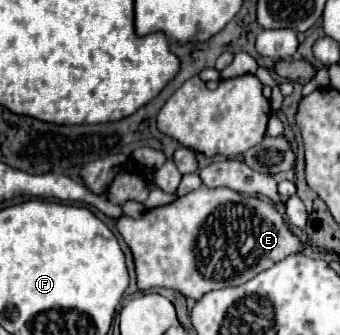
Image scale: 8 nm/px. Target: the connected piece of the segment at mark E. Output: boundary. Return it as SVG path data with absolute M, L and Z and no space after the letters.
M201 186L195 192L189 192L187 196L181 196L167 206L143 212L139 218L121 216L119 220L115 220L115 226L133 252L139 290L165 286L193 300L199 300L199 296L211 290L219 290L225 286L241 286L259 272L283 260L285 256L303 252L303 242L289 230L287 222L273 204L259 200L257 196L239 194L229 188Z

